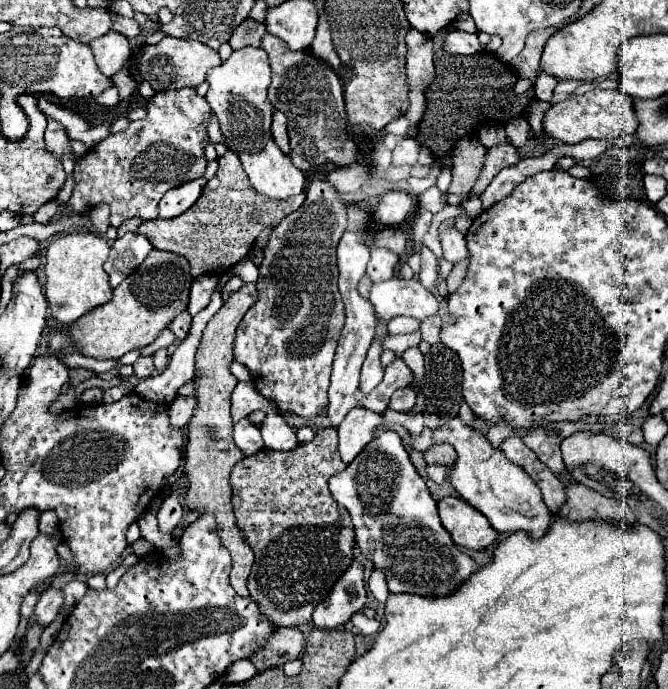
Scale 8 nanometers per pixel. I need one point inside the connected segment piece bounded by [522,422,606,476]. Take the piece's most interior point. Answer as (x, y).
(545, 442)

